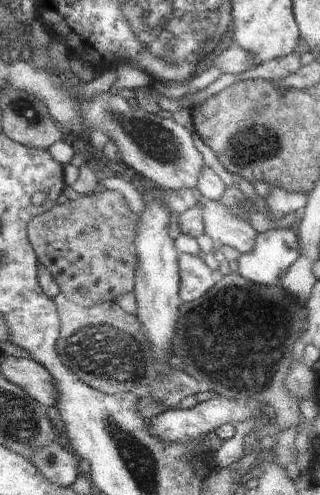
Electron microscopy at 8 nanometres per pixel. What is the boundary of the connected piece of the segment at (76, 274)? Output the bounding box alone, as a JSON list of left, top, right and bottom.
[27,187,139,307]

